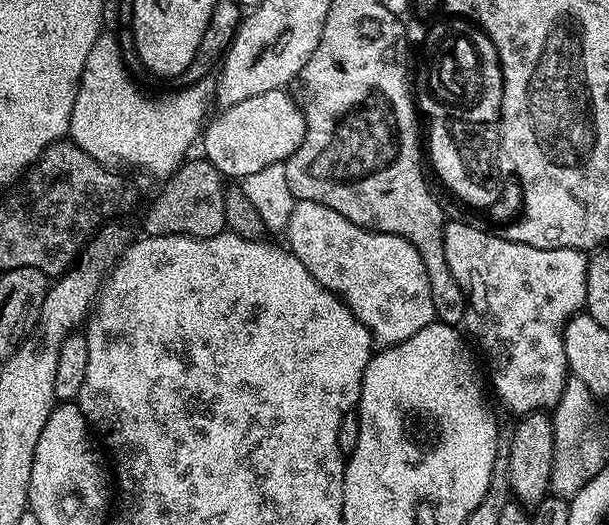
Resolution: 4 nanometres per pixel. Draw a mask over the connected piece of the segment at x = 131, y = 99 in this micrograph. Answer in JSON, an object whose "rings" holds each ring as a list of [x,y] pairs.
{"rings":[[[102,32],[95,39],[95,47],[91,47],[91,55],[87,55],[87,63],[83,67],[81,86],[77,89],[77,102],[73,108],[72,140],[91,159],[98,161],[106,167],[121,167],[117,165],[134,165],[137,169],[154,169],[155,172],[168,175],[176,171],[186,160],[189,148],[193,140],[198,140],[202,132],[203,124],[207,116],[205,112],[209,109],[209,101],[214,100],[215,85],[212,80],[192,82],[190,89],[181,89],[178,93],[165,93],[162,97],[144,97],[137,90],[135,82],[129,78],[129,69],[121,58],[121,45],[109,34]]]}

